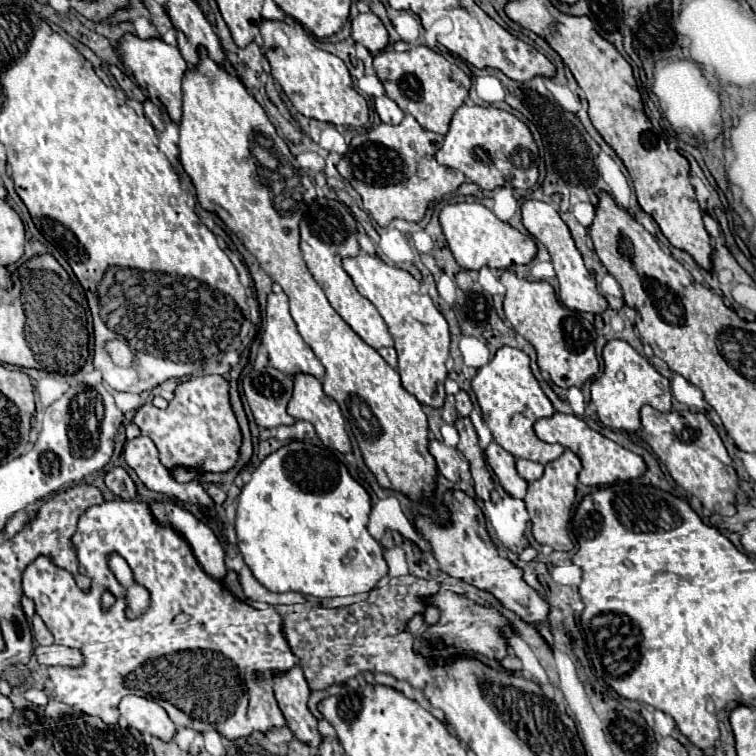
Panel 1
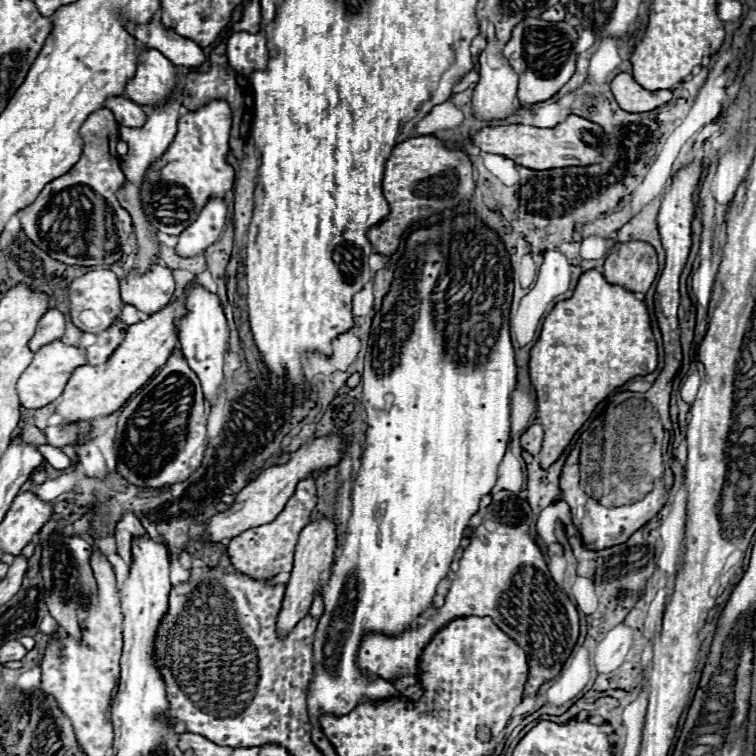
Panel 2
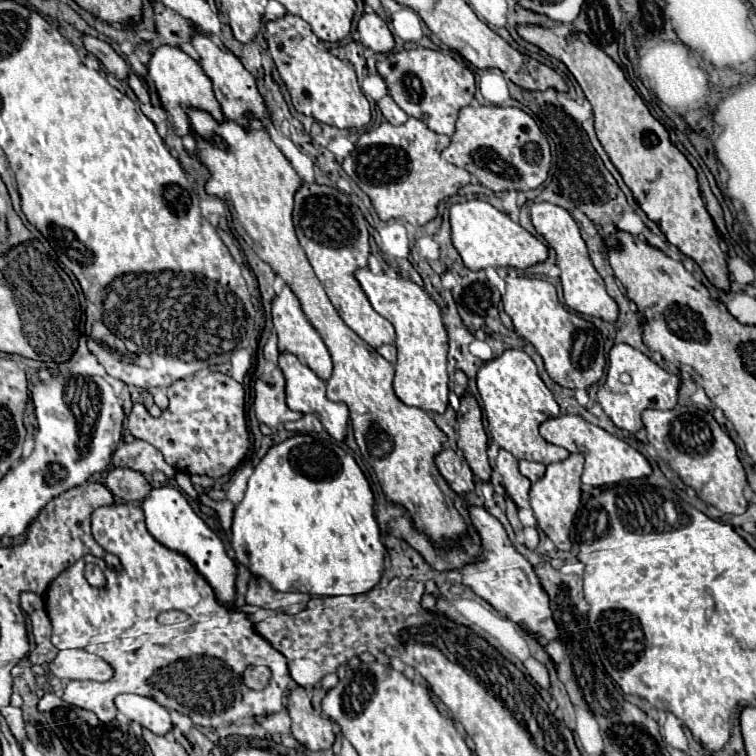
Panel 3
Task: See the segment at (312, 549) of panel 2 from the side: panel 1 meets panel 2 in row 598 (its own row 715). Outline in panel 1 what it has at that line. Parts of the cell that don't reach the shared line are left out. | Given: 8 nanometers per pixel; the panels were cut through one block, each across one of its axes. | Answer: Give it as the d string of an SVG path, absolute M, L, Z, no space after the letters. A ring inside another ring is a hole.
M294 666L286 672L276 674L272 680L274 680L274 696L292 734L310 746L318 746L322 736L318 734L318 720L310 714L306 706L310 688L302 674L302 668Z

